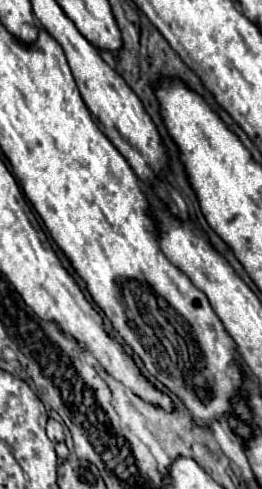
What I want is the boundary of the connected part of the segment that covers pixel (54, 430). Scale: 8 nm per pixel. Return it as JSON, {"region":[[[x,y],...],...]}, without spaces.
{"region":[[[48,419],[48,427],[46,427],[46,433],[50,437],[50,441],[58,443],[58,441],[64,441],[64,431],[62,431],[62,425],[54,419]]]}

